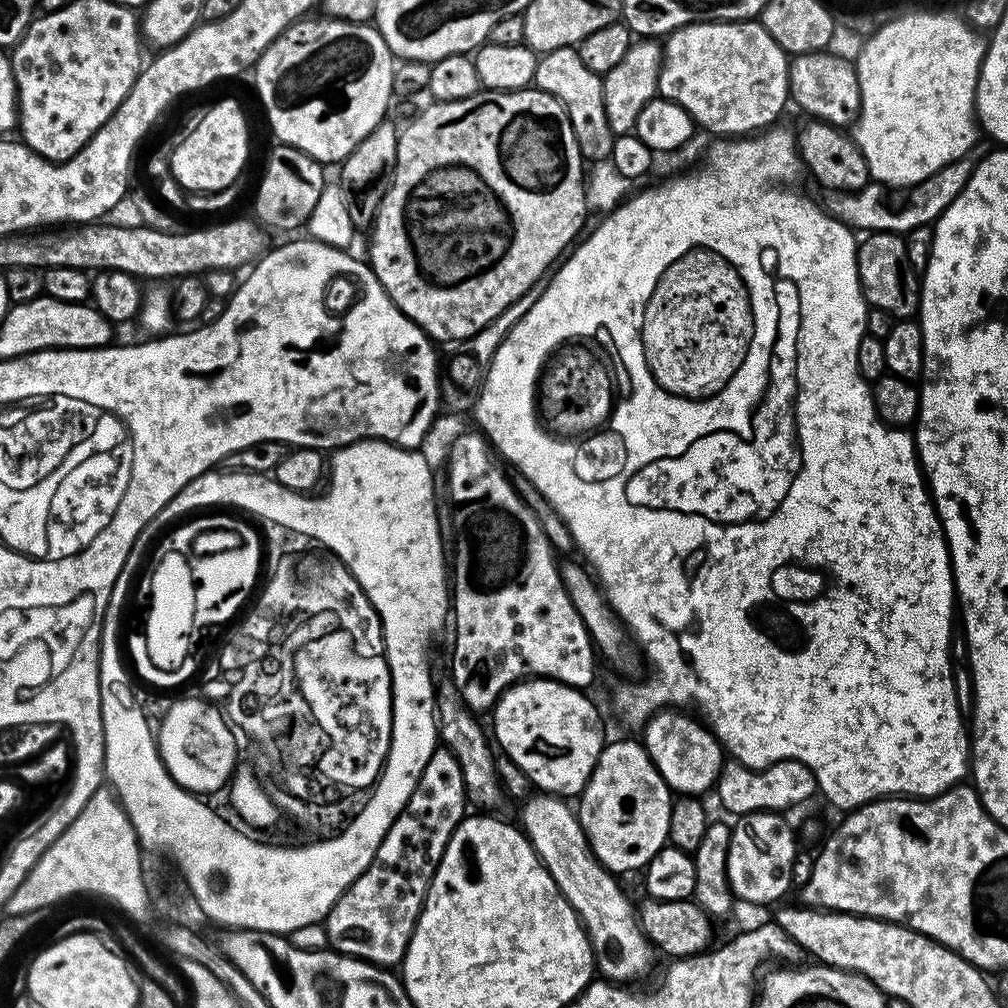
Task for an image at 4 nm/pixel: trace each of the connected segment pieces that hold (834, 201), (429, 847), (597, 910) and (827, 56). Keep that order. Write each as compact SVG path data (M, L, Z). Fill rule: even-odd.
M964 157L948 164L923 183L913 185L906 194L884 194L885 187L878 182L870 182L859 192L841 193L827 189L823 194L821 205L829 215L843 221L848 227L865 232L901 232L907 234L915 228L925 227L935 221L948 208L950 202L960 195L970 177L974 162L971 157Z
M437 747L436 751L430 754L414 786L412 796L400 809L398 818L394 818L390 830L386 830L386 838L382 838L380 844L381 846L402 846L406 848L406 852L414 852L423 864L430 862L437 868L454 830L465 818L464 804L468 803L468 795L464 792L462 780L462 766L458 758L449 748ZM404 838L406 838L406 844L390 844L390 842L404 842Z
M536 794L524 804L524 809L520 812L519 823L522 831L528 837L532 848L543 864L548 867L549 874L554 878L554 882L560 888L560 893L568 900L568 905L580 915L580 922L588 934L588 940L592 943L594 953L594 964L600 968L605 977L612 982L636 982L639 976L644 976L648 972L648 967L652 964L653 949L650 947L648 939L644 936L644 931L640 929L640 921L634 911L634 904L628 901L626 893L620 889L620 884L615 875L609 872L596 856L592 853L592 848L588 844L588 839L584 833L584 827L580 824L579 815L567 808L565 801L555 794Z
M831 51L805 52L791 61L788 74L788 91L791 103L797 104L809 117L823 120L841 130L848 130L861 119L860 107L864 90L858 82L858 74L851 63L840 56L831 56Z

